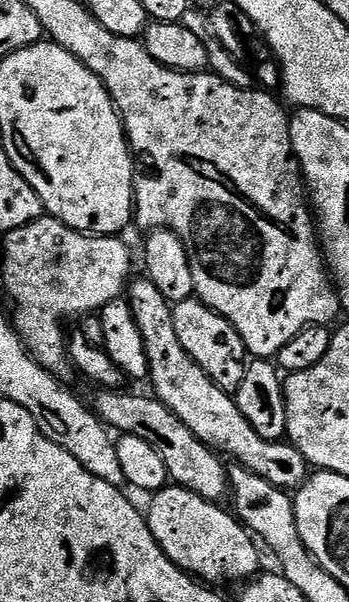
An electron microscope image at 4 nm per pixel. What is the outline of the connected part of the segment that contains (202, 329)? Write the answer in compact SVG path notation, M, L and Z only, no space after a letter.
M194 296L173 306L173 323L175 336L179 336L179 344L183 344L183 352L187 352L187 356L191 356L191 360L199 364L199 368L203 368L203 372L211 376L213 383L223 388L223 392L236 395L239 384L243 384L247 351L231 320L227 320Z

